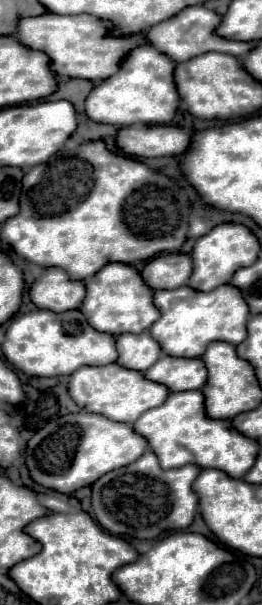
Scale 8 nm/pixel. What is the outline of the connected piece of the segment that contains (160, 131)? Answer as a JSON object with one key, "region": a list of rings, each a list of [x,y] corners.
{"region":[[[131,125],[117,135],[121,151],[135,157],[185,155],[189,141],[193,141],[193,133],[175,125]]]}

